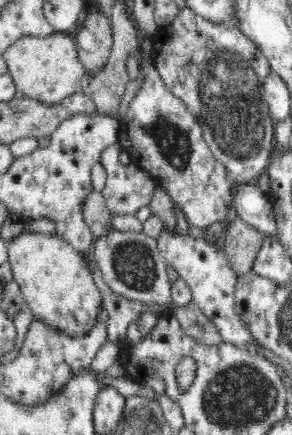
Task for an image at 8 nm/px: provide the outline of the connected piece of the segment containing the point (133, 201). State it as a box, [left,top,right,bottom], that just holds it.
[100,142,157,216]

